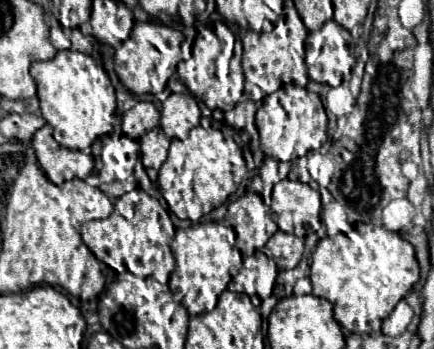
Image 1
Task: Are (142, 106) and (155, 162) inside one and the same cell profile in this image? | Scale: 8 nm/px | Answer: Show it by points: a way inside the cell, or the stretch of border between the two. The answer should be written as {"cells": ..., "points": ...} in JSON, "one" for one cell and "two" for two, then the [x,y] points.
{"cells":"two","points":[[138,140],[145,133],[147,133],[147,131],[151,131],[151,129],[160,126]]}

